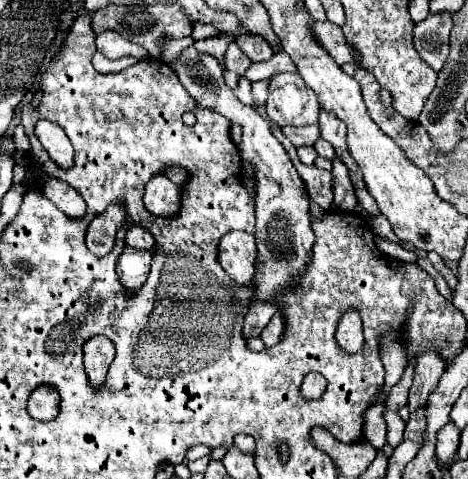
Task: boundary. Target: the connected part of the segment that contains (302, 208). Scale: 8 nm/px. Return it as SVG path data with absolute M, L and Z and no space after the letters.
M193 46L185 48L179 60L173 66L175 74L179 76L183 88L197 100L199 106L203 108L213 108L215 112L223 114L231 122L243 126L243 140L239 144L241 156L255 164L257 168L257 232L255 232L255 242L257 242L257 258L261 262L257 270L257 296L253 298L253 304L245 316L245 326L243 326L243 336L257 338L261 330L267 326L271 316L277 312L275 304L275 290L287 288L293 284L293 278L303 274L307 258L311 254L313 246L313 230L311 230L311 216L309 216L309 198L303 192L303 180L299 174L295 174L295 168L281 146L281 142L273 136L269 122L257 114L253 106L245 106L239 102L233 94L233 90L223 82L221 76L221 66L215 58L209 54L197 52Z

